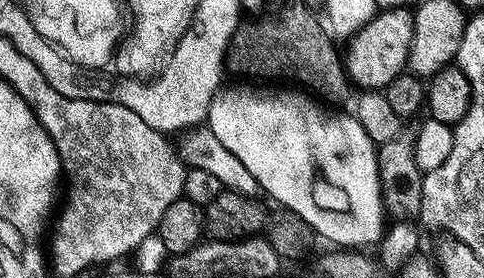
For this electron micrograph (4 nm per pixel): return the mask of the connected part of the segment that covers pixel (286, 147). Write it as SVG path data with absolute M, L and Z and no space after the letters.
M244 86L248 87L232 87L229 91L220 89L213 97L206 125L214 137L218 137L218 141L222 141L222 145L226 145L226 149L250 169L265 196L268 194L283 210L302 217L321 240L329 239L340 249L368 249L371 243L379 244L385 235L386 212L378 181L378 147L366 137L366 129L362 129L355 114L335 115L327 111L332 109L321 105L315 98L292 89L255 91L252 88L255 86Z

